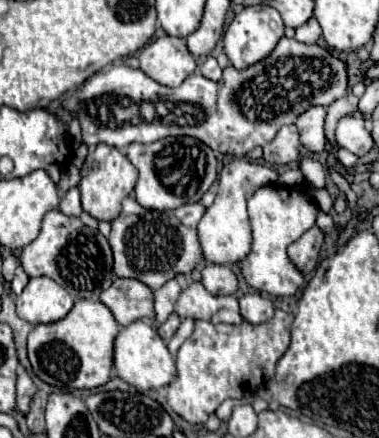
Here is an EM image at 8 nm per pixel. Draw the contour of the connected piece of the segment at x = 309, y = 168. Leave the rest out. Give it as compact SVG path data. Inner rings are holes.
M305 158L301 160L301 172L305 180L315 184L315 188L325 188L325 166L317 158Z

